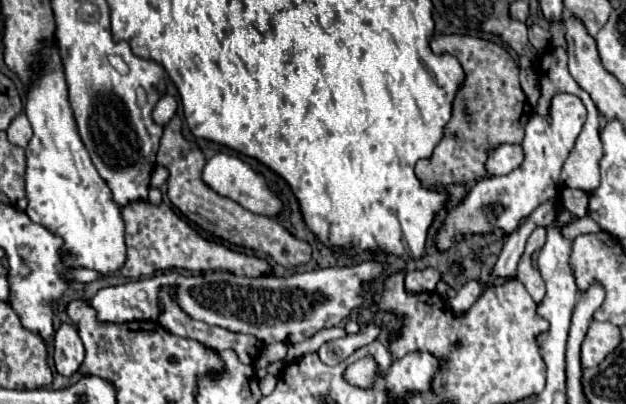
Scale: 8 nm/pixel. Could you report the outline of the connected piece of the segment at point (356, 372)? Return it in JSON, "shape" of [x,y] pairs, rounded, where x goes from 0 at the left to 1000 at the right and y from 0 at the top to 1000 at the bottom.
{"shape":[[[585,881],[572,891],[570,896],[554,908],[554,941],[567,955],[577,955],[577,960],[589,960],[589,950],[596,946],[599,936],[599,921],[602,921],[602,901],[593,881]]]}

